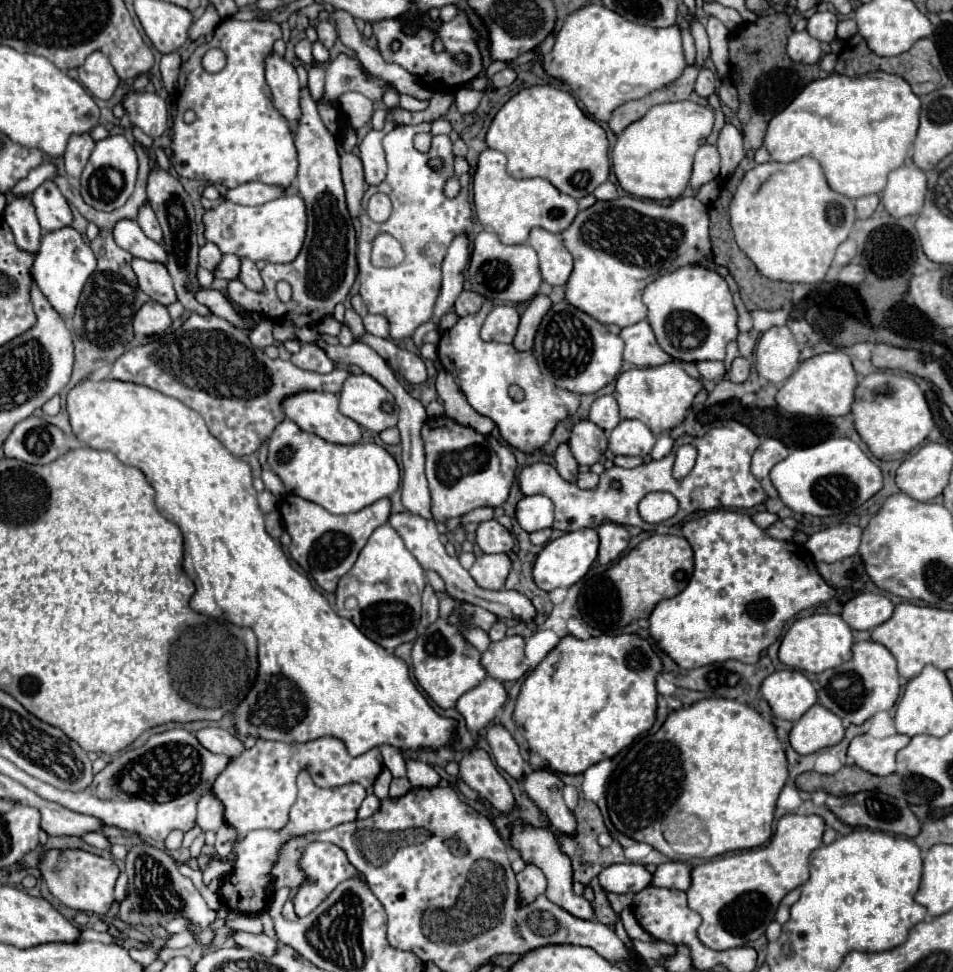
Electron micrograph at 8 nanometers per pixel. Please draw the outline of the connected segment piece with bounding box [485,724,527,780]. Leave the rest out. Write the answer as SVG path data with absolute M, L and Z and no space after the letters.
M491 724L487 728L487 742L491 746L493 758L499 768L503 768L513 778L521 780L521 776L527 772L527 766L519 754L519 746L509 734L509 730L503 724Z

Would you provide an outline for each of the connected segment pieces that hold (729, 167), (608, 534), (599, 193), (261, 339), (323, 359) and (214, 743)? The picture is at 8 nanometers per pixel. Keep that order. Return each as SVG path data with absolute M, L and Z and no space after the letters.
M725 122L723 130L719 132L719 138L717 138L715 146L717 146L719 154L721 154L721 176L725 178L725 176L733 174L733 170L737 168L737 164L745 156L743 154L741 132L731 122Z
M605 522L601 524L599 532L599 564L609 564L615 558L619 558L627 544L629 544L629 532L625 526L615 524L615 522Z
M603 182L601 186L597 186L597 190L593 192L593 196L597 198L597 200L615 200L617 198L617 188L615 188L615 184L613 182Z
M267 318L259 320L257 328L251 330L249 338L251 338L251 342L253 342L257 348L265 348L265 346L273 344L273 342L275 342L275 340L273 340L273 322L269 322Z
M307 342L307 344L301 344L301 350L297 354L291 356L291 362L297 366L297 368L303 368L303 370L313 370L313 372L321 372L321 374L327 374L335 368L333 360L327 356L327 352L313 344L313 342Z
M201 728L195 732L195 738L209 752L225 754L229 758L235 758L245 750L243 742L237 736L233 736L229 730L223 730L223 728Z

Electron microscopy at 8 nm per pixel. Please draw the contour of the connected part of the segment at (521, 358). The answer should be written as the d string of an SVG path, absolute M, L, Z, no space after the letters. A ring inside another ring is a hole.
M485 300L483 308L477 314L463 316L459 322L441 334L439 342L439 362L443 364L445 370L449 370L459 384L461 392L467 396L469 404L483 416L489 416L497 426L501 436L515 448L523 452L533 452L541 448L555 424L571 414L575 414L579 406L579 398L569 392L557 388L553 382L545 380L541 374L537 360L533 358L531 352L517 354L511 344L497 344L497 342L483 342L479 338L481 324L485 316L489 314L493 302ZM517 384L523 392L525 398L521 402L515 402L509 396L509 386Z

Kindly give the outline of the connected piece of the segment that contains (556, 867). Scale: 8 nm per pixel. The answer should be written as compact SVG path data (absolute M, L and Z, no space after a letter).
M519 822L513 826L513 836L511 836L511 846L517 848L521 852L521 858L525 862L531 862L535 866L539 866L543 870L543 874L547 876L547 898L557 904L559 908L567 910L569 914L581 918L581 920L591 920L593 918L593 906L583 898L583 896L575 896L573 894L573 870L571 870L571 862L569 858L565 858L565 854L561 854L561 850L557 850L557 840L553 830L549 828L529 828L529 826L521 826Z

